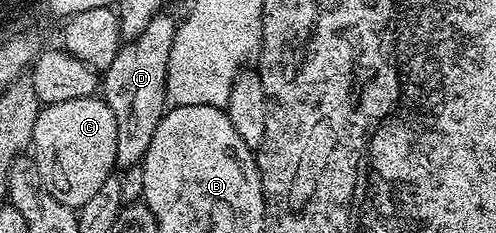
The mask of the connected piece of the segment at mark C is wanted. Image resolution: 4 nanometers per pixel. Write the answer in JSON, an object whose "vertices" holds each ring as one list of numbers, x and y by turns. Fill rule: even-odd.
{"vertices":[[90,95,72,98,71,101,47,104,41,109,39,116,33,117,34,135,32,137,32,159,40,170,40,178,44,186,64,206,79,210,90,198,95,197,105,180,116,168,117,124,112,110,102,98]]}

